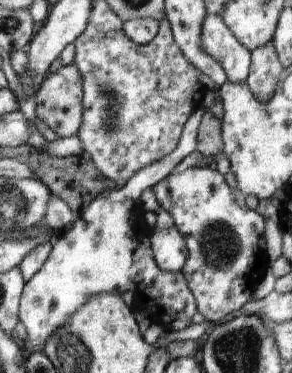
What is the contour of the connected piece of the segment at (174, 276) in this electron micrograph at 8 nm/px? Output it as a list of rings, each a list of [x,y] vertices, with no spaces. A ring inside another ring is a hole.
[[[201,105],[194,109],[177,148],[169,156],[134,173],[122,188],[98,194],[68,230],[57,234],[46,262],[25,284],[22,293],[21,321],[27,332],[23,346],[28,355],[44,352],[44,345],[54,331],[68,325],[74,313],[97,294],[134,292],[138,304],[144,307],[146,292],[148,295],[156,292],[156,296],[152,294],[152,302],[170,316],[167,330],[178,332],[192,323],[197,299],[181,271],[163,271],[158,262],[154,262],[150,230],[142,218],[144,208],[141,198],[146,189],[168,177],[179,162],[196,150],[197,132],[204,113],[205,108]]]

